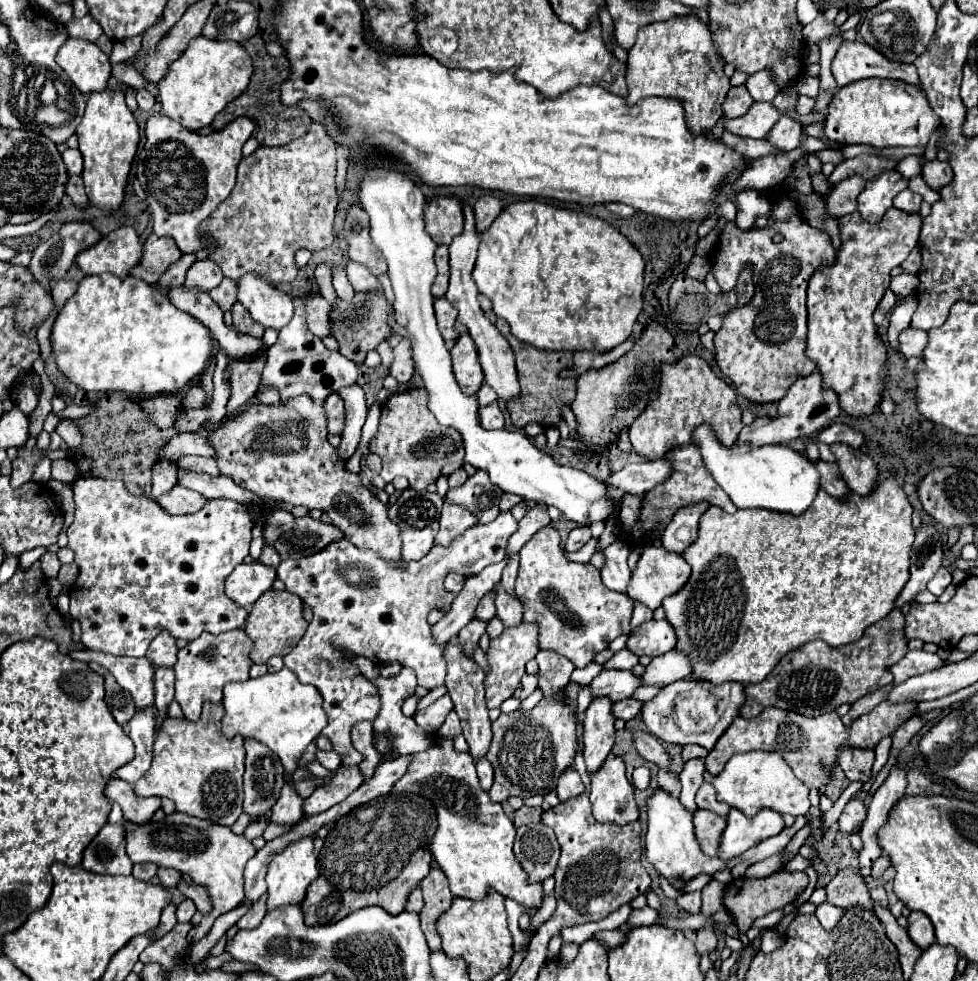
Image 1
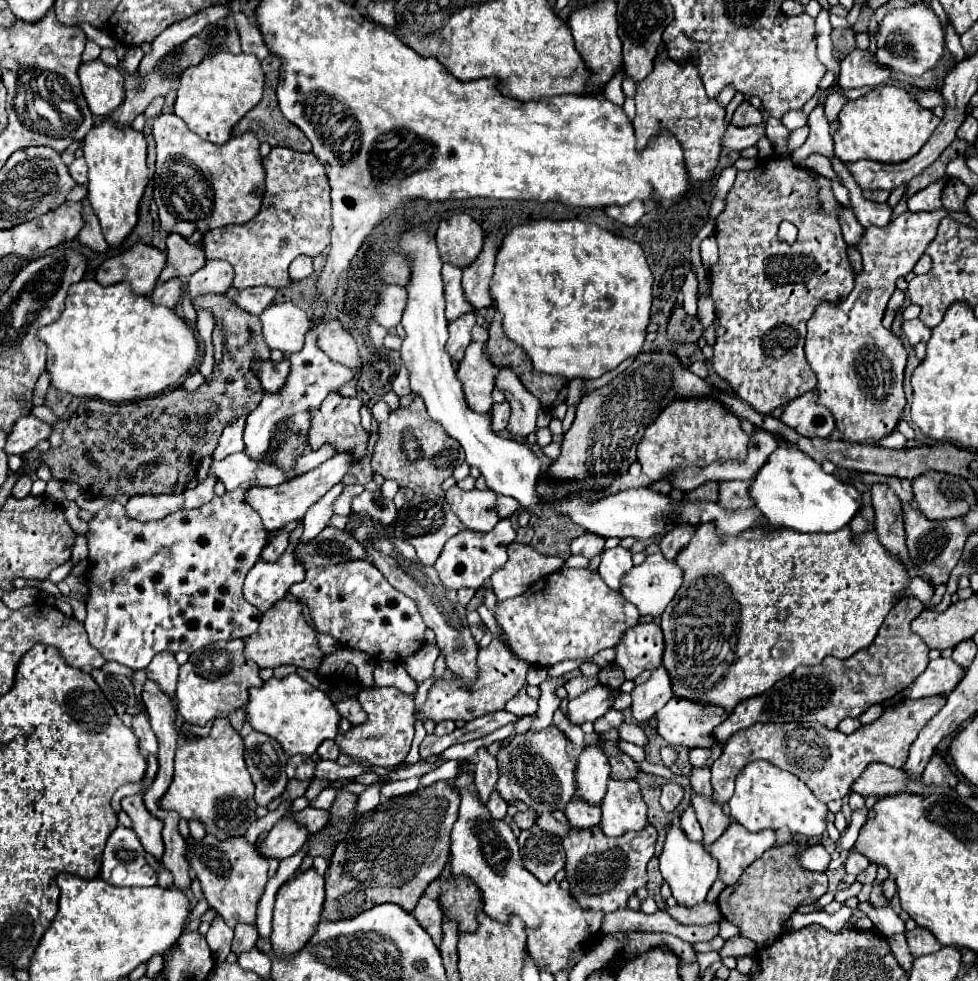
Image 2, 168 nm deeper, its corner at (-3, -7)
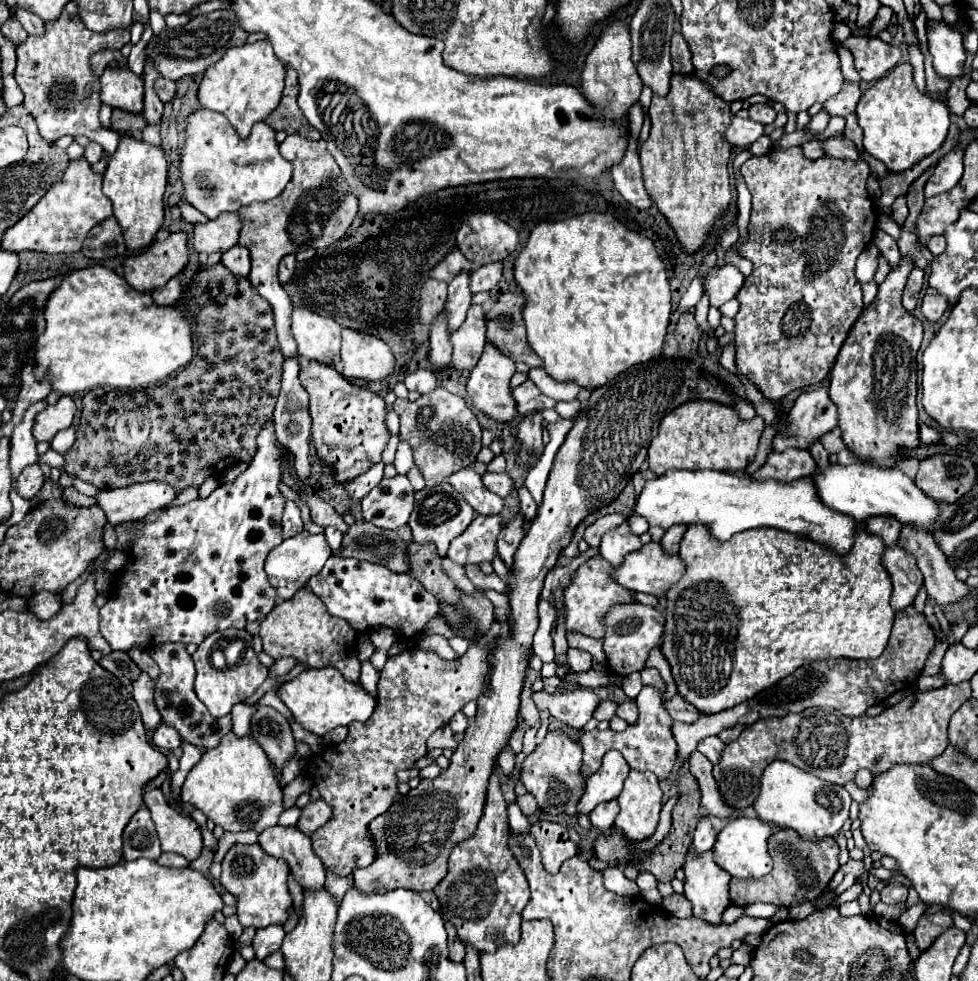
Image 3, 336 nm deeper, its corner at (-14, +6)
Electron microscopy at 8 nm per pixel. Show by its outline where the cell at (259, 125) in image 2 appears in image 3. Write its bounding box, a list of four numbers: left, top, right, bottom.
[267,66,321,140]

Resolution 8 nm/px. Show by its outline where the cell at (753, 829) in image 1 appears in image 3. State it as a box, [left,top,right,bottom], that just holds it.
[713,818,773,878]

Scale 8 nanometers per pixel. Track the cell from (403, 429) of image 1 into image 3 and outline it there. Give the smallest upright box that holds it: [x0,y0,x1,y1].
[393,386,481,486]

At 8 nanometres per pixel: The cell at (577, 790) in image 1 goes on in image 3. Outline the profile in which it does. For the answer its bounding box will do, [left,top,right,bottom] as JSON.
[589,800,619,832]

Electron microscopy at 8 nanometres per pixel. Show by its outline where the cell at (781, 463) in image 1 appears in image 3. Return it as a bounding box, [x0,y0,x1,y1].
[813,464,939,532]

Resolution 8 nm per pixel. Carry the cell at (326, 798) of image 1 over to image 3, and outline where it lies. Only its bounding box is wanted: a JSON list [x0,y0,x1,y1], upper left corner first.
[297,800,331,836]

